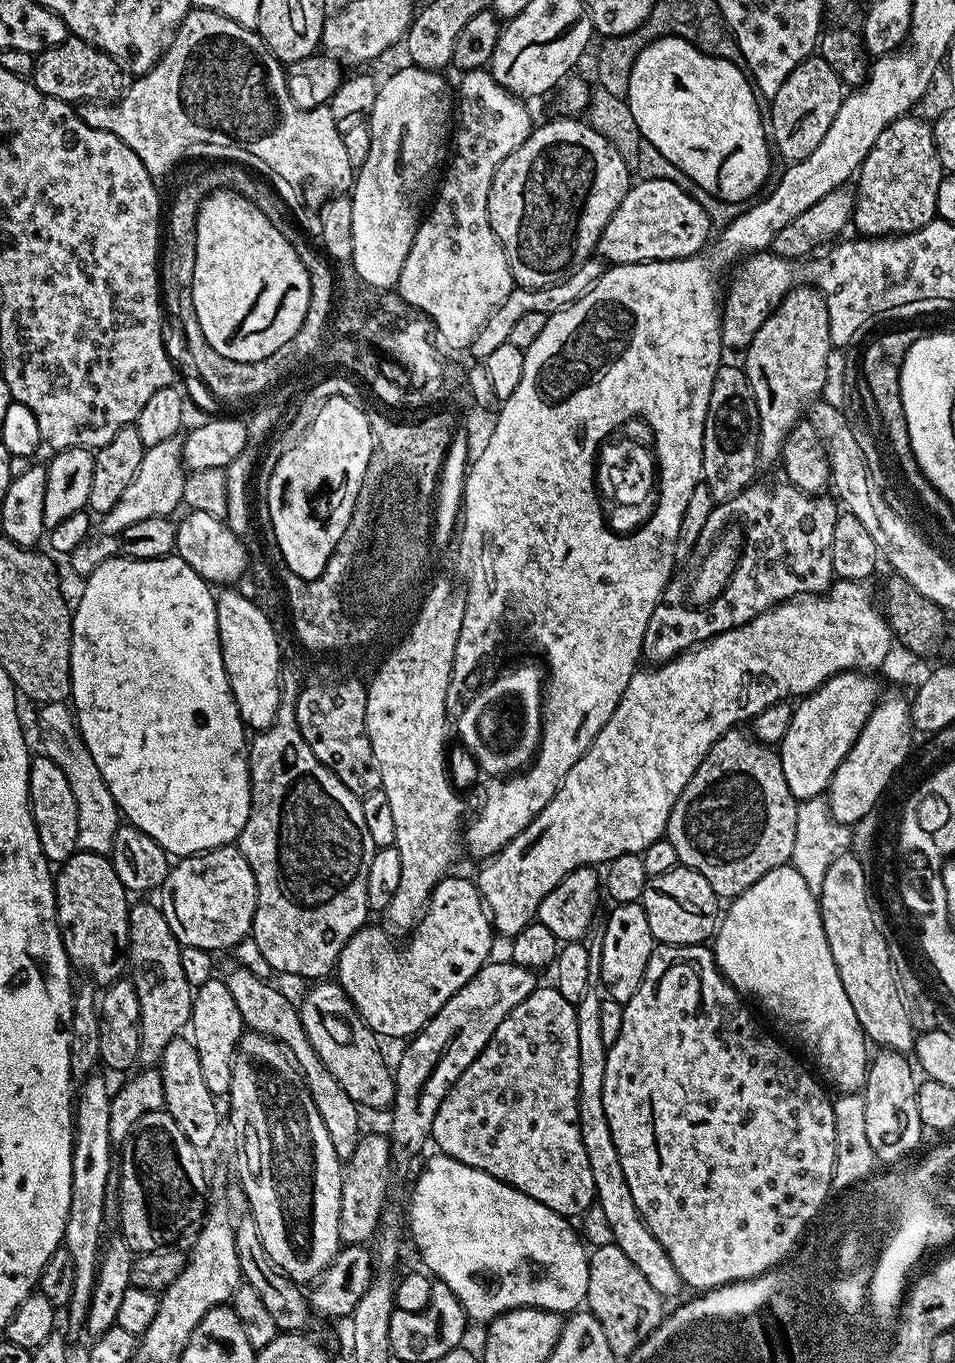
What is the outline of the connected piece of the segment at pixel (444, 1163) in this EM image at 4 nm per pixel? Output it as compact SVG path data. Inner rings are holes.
M435 1154L424 1164L424 1169L420 1172L420 1177L416 1180L416 1185L412 1188L412 1197L408 1200L408 1216L406 1212L406 1228L412 1231L412 1240L416 1243L416 1248L420 1251L420 1256L424 1259L423 1267L437 1281L450 1286L450 1290L458 1298L458 1302L464 1307L465 1313L476 1320L491 1322L504 1312L509 1312L511 1308L545 1308L547 1312L559 1312L561 1314L571 1313L579 1309L585 1303L588 1295L588 1257L589 1253L584 1252L584 1244L576 1240L576 1232L571 1228L569 1221L565 1217L558 1215L554 1210L542 1206L534 1198L522 1194L514 1186L486 1174L486 1170L474 1170L474 1166L466 1166L464 1162L458 1162L454 1158L443 1154Z

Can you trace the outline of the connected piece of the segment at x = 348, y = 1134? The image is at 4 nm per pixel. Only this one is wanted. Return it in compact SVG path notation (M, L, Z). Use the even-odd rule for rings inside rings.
M236 966L233 969L233 972L226 976L226 983L234 997L234 1003L238 1005L238 1014L242 1014L245 1029L269 1036L291 1056L292 1063L300 1069L300 1074L304 1077L304 1085L310 1090L310 1098L314 1098L314 1106L318 1106L322 1126L326 1126L326 1134L330 1134L334 1150L339 1154L341 1161L347 1162L354 1154L354 1146L358 1146L362 1135L362 1108L350 1099L333 1074L330 1074L319 1060L303 1028L299 1007L295 1003L292 1005L274 985L267 984L269 981L265 977L254 975L248 968Z

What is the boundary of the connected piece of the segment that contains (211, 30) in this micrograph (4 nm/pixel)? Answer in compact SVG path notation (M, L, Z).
M193 7L173 32L172 39L164 53L161 54L158 63L149 72L135 77L129 83L124 96L115 102L84 102L79 105L78 111L82 122L86 122L86 126L94 126L94 130L106 130L110 134L114 134L114 138L118 138L123 144L130 146L130 150L134 150L134 154L138 154L142 166L146 166L146 170L153 178L161 178L160 176L166 175L175 164L181 163L180 165L183 165L193 158L207 162L232 161L263 174L274 185L275 191L281 201L290 209L297 225L305 233L316 234L320 231L320 210L333 197L347 193L351 189L354 183L354 169L350 157L346 154L344 133L338 130L338 126L334 126L334 114L330 114L330 110L326 106L309 106L310 108L300 109L292 101L292 92L288 89L288 76L284 72L287 72L285 65L281 64L277 56L273 56L272 51L264 45L262 38L255 30L242 26L209 8Z

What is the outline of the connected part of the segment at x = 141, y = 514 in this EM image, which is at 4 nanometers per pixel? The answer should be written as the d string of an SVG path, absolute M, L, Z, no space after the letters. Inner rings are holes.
M180 436L158 442L158 446L153 448L145 448L142 466L138 466L134 482L123 492L122 498L118 498L114 508L99 517L98 528L106 535L116 538L122 530L126 530L126 526L142 522L142 518L171 517L172 511L181 507L185 477L184 441Z

